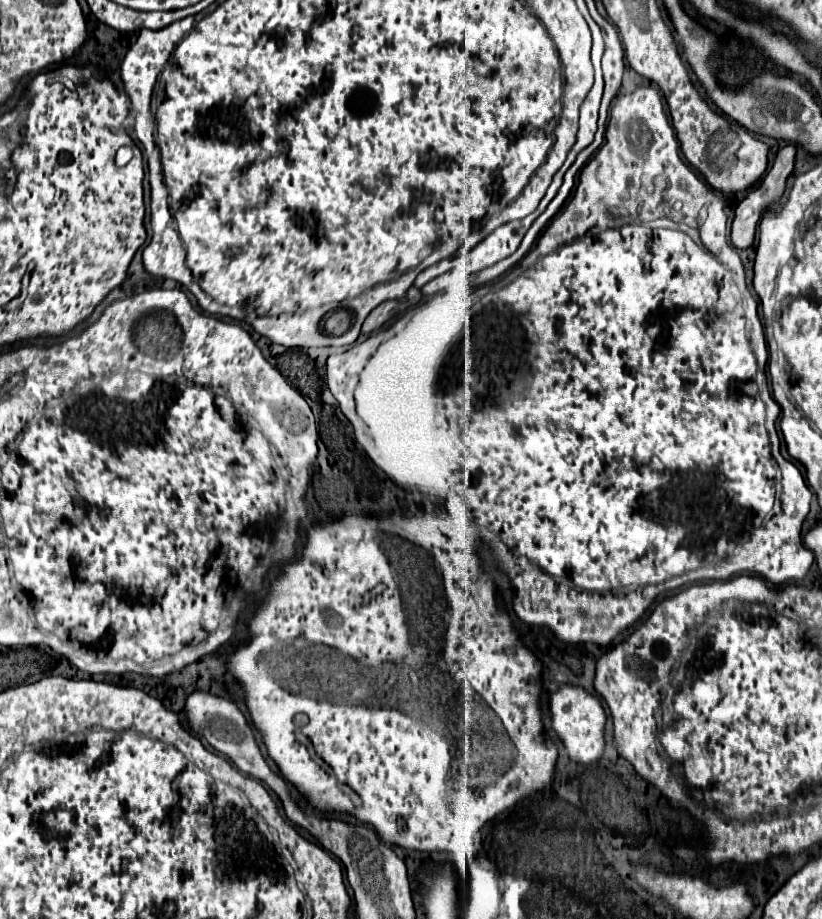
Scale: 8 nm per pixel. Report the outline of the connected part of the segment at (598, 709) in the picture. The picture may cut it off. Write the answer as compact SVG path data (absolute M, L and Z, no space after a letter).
M562 686L558 692L550 696L550 712L552 712L552 726L556 734L564 740L566 752L572 760L586 764L586 762L594 762L602 758L606 714L596 696L576 686Z

